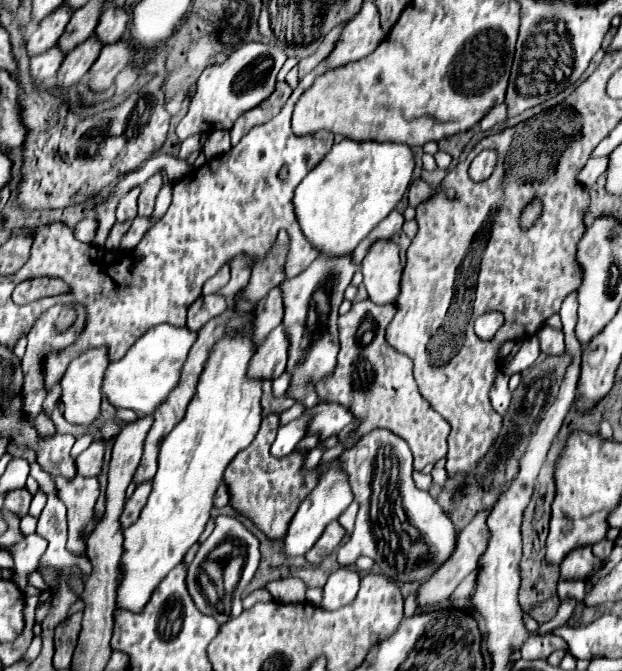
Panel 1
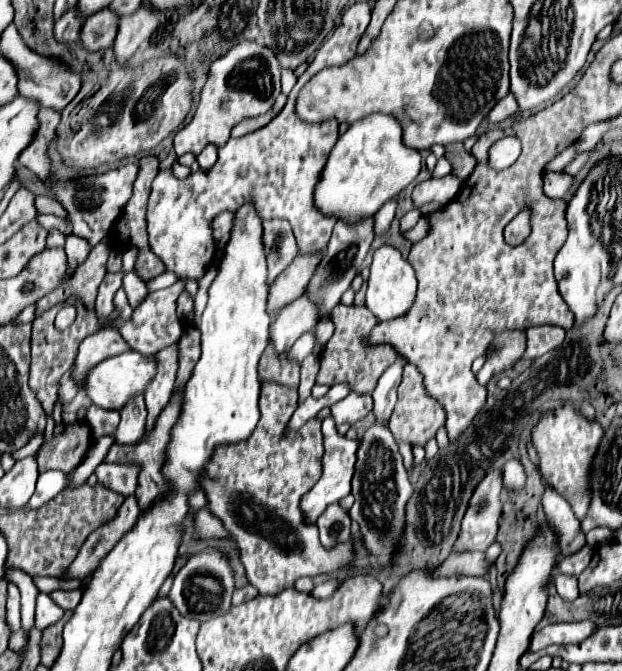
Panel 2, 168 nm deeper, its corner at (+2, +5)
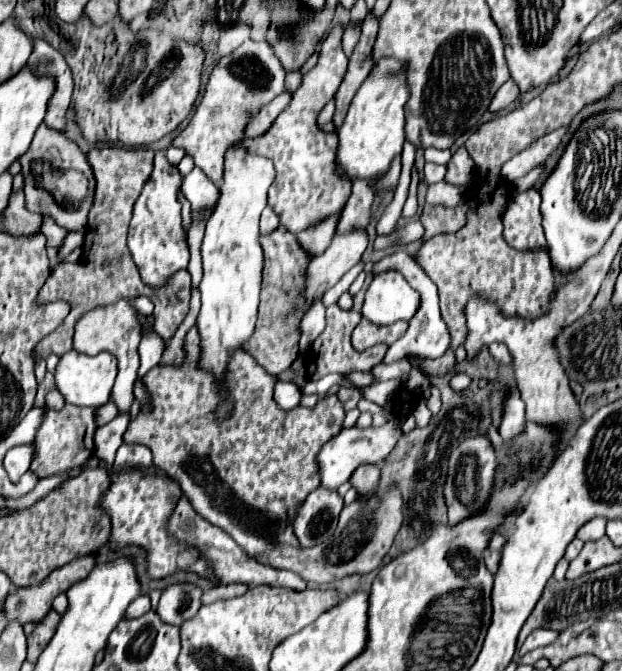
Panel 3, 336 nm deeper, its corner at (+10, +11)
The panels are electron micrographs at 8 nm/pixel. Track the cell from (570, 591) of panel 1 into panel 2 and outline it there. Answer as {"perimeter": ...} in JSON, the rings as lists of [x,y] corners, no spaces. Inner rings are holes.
{"perimeter":[[[584,545],[584,547],[578,549],[576,553],[562,557],[558,569],[560,569],[564,575],[576,575],[576,577],[578,577],[578,575],[588,567],[590,559],[592,559],[592,547]]]}

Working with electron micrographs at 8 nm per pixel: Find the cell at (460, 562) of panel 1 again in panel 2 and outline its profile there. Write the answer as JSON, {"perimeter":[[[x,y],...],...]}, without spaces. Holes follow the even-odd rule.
{"perimeter":[[[488,471],[482,483],[470,497],[470,507],[462,519],[462,531],[456,541],[456,551],[474,547],[474,551],[486,551],[498,531],[498,519],[502,515],[502,471]]]}

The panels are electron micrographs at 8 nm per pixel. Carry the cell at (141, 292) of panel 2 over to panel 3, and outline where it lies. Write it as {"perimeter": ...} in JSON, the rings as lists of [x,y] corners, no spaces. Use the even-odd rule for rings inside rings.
{"perimeter":[[[132,297],[132,299],[128,299],[128,303],[134,307],[134,309],[138,309],[144,317],[150,317],[152,315],[152,305],[150,305],[150,299],[148,297]]]}

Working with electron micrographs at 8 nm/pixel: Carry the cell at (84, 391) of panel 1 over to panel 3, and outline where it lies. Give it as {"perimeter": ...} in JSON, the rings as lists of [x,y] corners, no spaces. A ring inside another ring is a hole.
{"perimeter":[[[118,301],[114,305],[106,307],[96,307],[88,311],[80,321],[76,323],[76,333],[74,333],[74,351],[78,353],[90,353],[90,351],[110,351],[118,357],[118,383],[112,389],[112,401],[118,407],[118,413],[128,413],[132,403],[134,403],[134,381],[138,377],[138,367],[140,367],[140,355],[138,355],[138,345],[140,345],[140,321],[136,319],[136,311],[128,305],[128,301]]]}

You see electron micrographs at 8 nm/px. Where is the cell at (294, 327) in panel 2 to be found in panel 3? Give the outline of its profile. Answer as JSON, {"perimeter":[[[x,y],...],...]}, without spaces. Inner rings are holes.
{"perimeter":[[[354,231],[350,235],[334,237],[332,245],[314,261],[310,261],[302,289],[302,301],[310,307],[318,299],[322,299],[322,295],[330,287],[334,287],[340,281],[340,277],[360,261],[366,245],[366,231]]]}

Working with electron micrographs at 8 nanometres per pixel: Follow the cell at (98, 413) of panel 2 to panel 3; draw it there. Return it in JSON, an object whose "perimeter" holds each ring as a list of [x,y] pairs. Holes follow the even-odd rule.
{"perimeter":[[[110,401],[110,403],[106,403],[106,405],[102,405],[102,407],[96,409],[96,425],[106,425],[106,423],[112,421],[116,415],[118,415],[116,405]]]}

